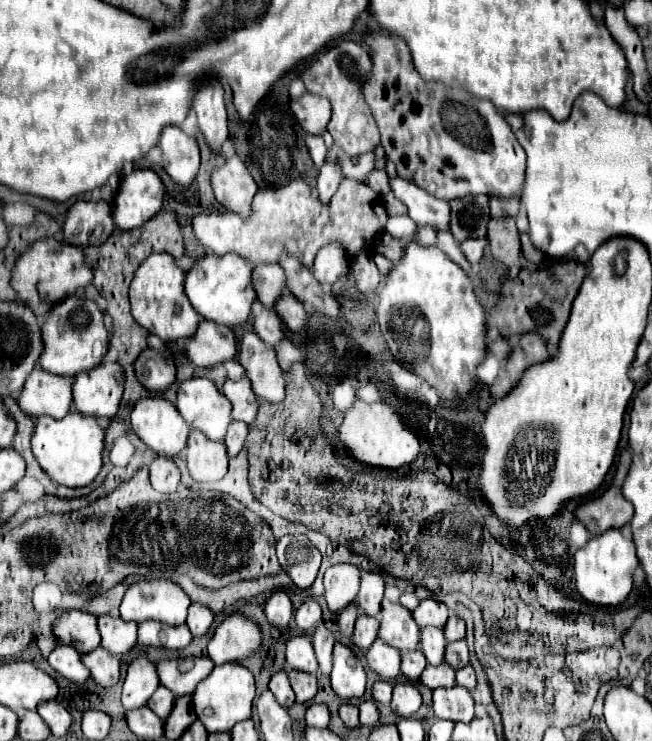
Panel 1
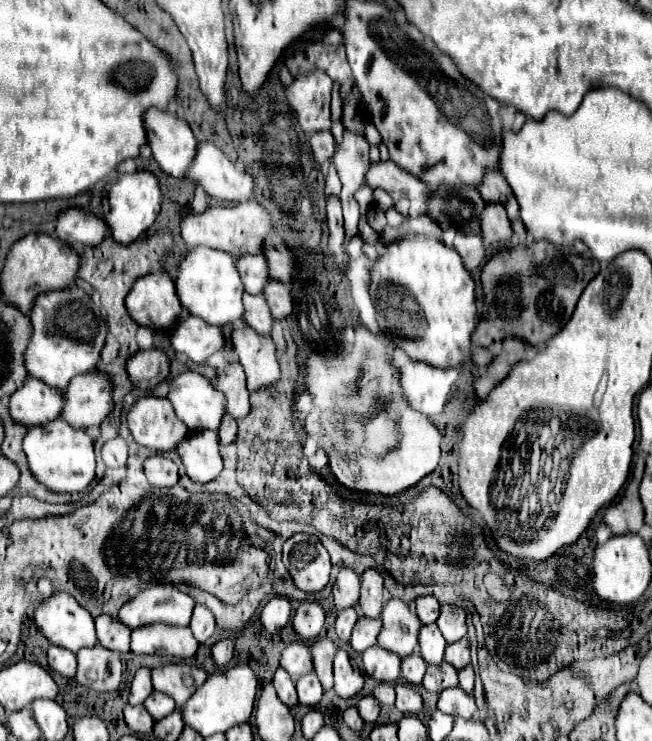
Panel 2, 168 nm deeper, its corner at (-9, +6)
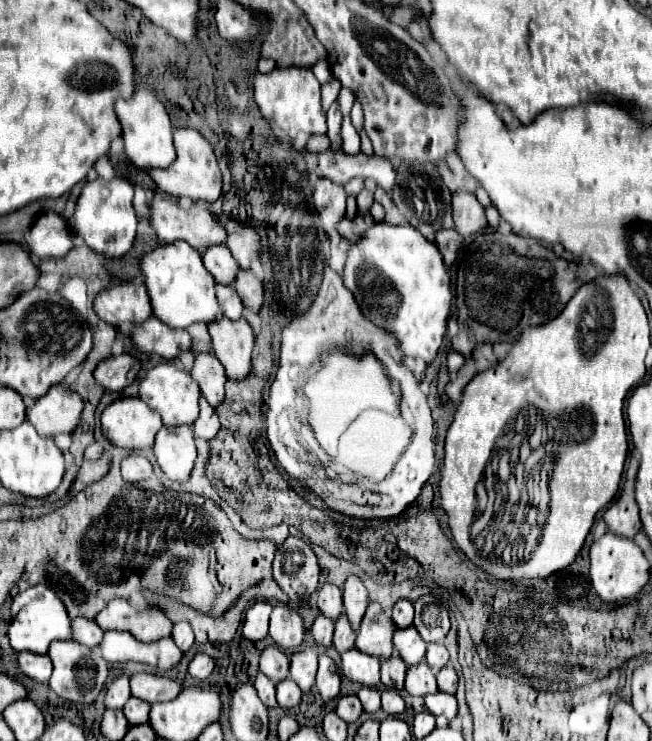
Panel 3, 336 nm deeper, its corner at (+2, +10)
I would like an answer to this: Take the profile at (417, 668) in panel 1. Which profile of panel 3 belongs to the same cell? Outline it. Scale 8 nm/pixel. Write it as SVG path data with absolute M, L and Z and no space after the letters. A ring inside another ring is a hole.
M393 655L393 657L381 661L381 685L401 691L405 673L407 673L407 665L401 661L401 657Z

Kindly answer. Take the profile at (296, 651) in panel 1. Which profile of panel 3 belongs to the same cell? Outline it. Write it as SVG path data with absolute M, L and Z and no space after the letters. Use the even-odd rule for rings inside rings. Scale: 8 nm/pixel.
M269 645L261 651L259 671L265 673L273 683L279 683L289 675L289 657L277 645Z

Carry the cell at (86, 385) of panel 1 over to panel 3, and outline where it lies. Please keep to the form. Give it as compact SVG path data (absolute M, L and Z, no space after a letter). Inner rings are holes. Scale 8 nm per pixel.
M55 385L49 393L27 407L27 421L41 437L71 433L83 413L81 399L69 393L63 385Z

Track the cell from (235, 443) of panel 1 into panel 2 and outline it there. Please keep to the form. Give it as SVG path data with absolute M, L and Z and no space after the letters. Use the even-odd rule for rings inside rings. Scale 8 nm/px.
M226 413L224 421L222 421L220 429L218 429L220 443L222 443L222 445L230 445L230 443L236 441L236 435L238 435L238 423L236 423L236 419L234 419L230 413Z

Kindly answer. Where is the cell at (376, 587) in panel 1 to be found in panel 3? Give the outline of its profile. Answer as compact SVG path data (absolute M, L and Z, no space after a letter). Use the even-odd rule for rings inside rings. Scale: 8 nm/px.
M357 575L347 577L343 585L343 607L345 607L345 615L349 617L349 623L357 631L363 613L367 609L367 589Z

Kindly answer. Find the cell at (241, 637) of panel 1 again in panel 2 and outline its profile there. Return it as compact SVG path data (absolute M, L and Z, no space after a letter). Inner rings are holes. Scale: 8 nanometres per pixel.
M220 639L212 647L212 657L220 669L224 669L234 655L234 639Z

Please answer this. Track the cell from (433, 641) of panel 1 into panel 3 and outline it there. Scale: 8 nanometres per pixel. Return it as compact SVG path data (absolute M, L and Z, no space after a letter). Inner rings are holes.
M407 627L407 629L397 629L393 633L393 647L399 653L399 657L407 663L407 667L413 667L425 659L427 643L421 641L419 633L413 627Z

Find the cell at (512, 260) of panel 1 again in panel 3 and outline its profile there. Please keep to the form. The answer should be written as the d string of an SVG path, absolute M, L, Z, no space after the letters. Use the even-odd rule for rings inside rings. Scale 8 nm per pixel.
M455 191L451 195L451 207L453 207L453 221L455 231L461 237L475 235L487 227L485 209L479 205L473 193L469 191Z

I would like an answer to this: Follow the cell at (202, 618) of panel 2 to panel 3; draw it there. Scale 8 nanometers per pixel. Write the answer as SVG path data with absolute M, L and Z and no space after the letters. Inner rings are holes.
M177 623L175 627L173 627L173 641L175 641L175 645L183 651L183 653L187 653L191 647L193 647L193 641L195 641L195 637L193 637L193 629L189 629L189 625L185 625L185 623Z

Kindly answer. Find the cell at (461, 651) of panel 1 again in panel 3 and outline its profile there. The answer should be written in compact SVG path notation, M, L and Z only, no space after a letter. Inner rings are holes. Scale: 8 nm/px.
M429 643L429 645L427 645L425 661L427 661L427 665L433 667L435 671L443 669L443 667L449 663L449 653L447 653L445 645L443 645L443 643Z

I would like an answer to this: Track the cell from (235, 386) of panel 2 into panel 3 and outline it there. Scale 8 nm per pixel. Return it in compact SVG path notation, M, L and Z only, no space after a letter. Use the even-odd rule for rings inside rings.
M211 353L195 355L191 377L199 383L199 391L209 401L209 405L217 407L223 401L227 375L215 355L211 355Z

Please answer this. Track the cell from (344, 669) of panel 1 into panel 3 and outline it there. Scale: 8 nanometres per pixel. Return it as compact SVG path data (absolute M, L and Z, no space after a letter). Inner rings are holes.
M325 653L319 655L319 669L317 669L317 691L323 697L323 701L335 699L339 695L339 685L341 685L341 675L339 669L335 665L335 661L331 657L327 657Z

